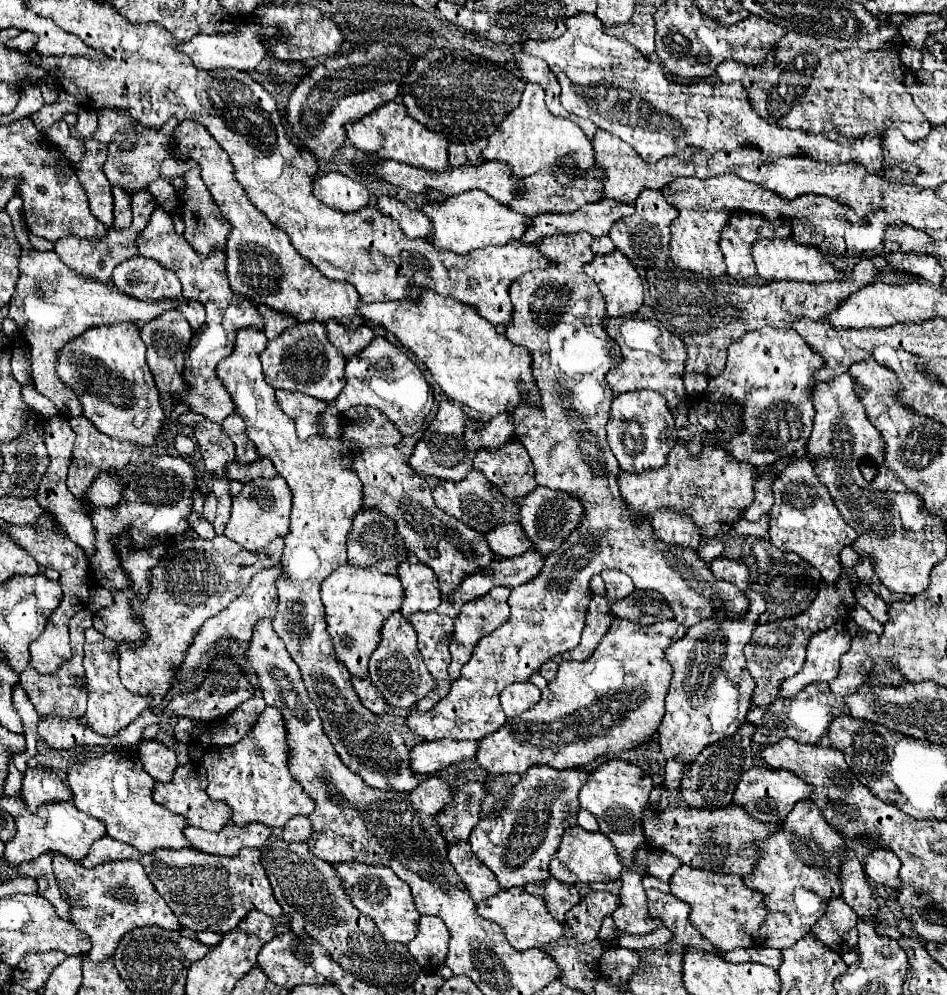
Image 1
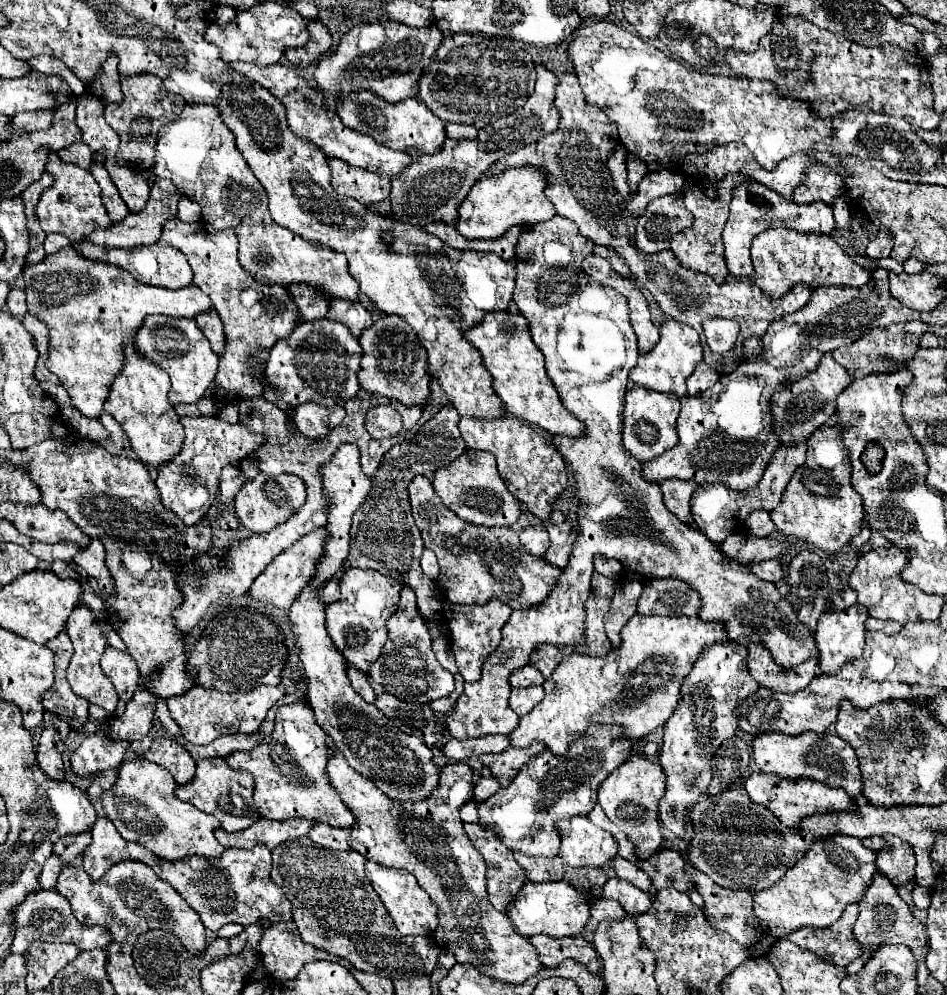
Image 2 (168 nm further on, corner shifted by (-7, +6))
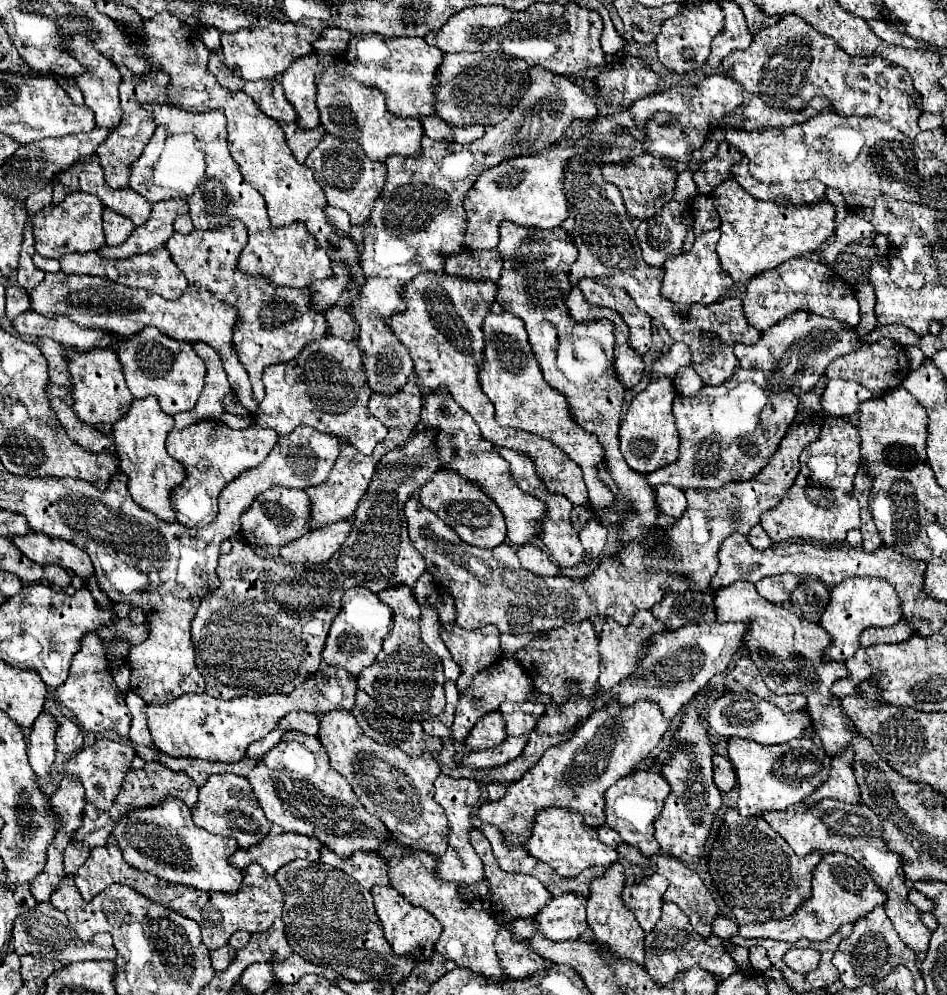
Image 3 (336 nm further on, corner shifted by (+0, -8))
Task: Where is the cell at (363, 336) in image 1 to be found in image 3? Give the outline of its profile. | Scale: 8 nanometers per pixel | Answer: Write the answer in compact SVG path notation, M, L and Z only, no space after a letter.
M329 308L327 310L327 322L329 322L329 334L333 336L339 336L343 340L353 340L355 338L355 328L357 328L357 322L351 314L347 314L343 308Z

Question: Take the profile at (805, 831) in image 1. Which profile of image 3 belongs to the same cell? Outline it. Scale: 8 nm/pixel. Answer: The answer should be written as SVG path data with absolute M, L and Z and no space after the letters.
M825 854L813 872L813 894L811 898L789 918L785 920L767 920L761 924L739 926L743 938L773 938L785 942L797 942L799 938L809 940L827 940L843 924L855 924L861 916L867 916L875 906L883 906L887 894L877 888L871 874L845 854Z

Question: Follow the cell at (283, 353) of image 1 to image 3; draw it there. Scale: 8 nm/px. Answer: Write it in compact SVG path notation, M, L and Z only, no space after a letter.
M335 336L315 340L291 362L269 366L263 384L267 394L253 418L261 428L273 428L279 436L291 434L297 426L311 426L349 442L361 454L371 454L387 436L387 428L367 410L371 388L365 376L363 350L355 340L345 342Z

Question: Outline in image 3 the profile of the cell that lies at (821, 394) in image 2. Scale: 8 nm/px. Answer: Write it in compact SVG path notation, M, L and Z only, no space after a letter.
M829 380L825 394L823 394L823 412L827 416L853 416L857 408L865 400L881 398L885 392L869 392L865 386L853 380Z

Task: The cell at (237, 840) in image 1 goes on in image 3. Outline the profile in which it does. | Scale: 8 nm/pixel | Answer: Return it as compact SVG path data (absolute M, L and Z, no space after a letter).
M273 826L269 836L257 846L241 848L231 856L231 864L237 868L247 868L249 864L261 864L269 874L275 874L281 866L291 860L303 858L317 862L321 858L323 844L313 840L313 836L303 836L297 832L283 832L283 828Z

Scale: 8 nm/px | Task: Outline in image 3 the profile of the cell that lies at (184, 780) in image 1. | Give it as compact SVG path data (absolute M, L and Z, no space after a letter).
M213 774L199 788L199 800L191 810L193 810L193 820L197 822L197 826L205 828L211 834L231 836L239 842L241 848L249 848L253 844L259 844L271 830L271 824L259 806L261 804L253 796L251 784L245 776Z

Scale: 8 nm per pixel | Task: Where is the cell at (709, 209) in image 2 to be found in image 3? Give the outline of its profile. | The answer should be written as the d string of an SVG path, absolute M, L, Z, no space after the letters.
M719 230L703 232L699 238L695 238L695 244L687 254L671 256L663 264L665 278L661 282L661 296L665 296L677 306L681 318L687 318L687 312L693 304L705 304L705 306L713 304L721 296L725 296L733 286L733 280L725 276L725 270L721 268L721 262L717 260L717 252L715 252L717 240L719 240Z

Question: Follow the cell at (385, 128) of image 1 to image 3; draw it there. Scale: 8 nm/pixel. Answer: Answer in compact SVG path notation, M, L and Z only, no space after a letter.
M333 64L325 68L317 84L317 108L321 112L321 124L329 134L355 140L371 160L385 162L385 158L391 154L421 154L421 122L407 116L391 116L385 106L385 96L377 88L359 84L351 76L345 76L345 72L337 72Z

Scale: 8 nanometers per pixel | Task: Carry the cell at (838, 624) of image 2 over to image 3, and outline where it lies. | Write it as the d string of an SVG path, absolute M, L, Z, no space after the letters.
M853 578L847 582L837 584L831 590L829 608L821 616L821 626L831 634L833 642L825 652L825 660L845 662L849 660L859 648L859 636L865 628L885 628L893 626L903 618L901 600L895 588L887 580L877 578Z

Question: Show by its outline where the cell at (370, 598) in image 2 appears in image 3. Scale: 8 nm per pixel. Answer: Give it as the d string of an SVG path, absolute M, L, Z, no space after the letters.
M363 586L349 588L343 594L343 606L341 612L335 616L325 648L323 648L323 660L331 666L341 666L353 674L361 672L363 668L371 666L375 662L375 656L381 650L385 634L391 630L393 612L387 604L383 604L377 594L369 592Z

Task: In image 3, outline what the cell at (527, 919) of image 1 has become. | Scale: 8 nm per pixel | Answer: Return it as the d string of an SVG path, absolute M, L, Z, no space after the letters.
M561 894L553 898L537 916L539 930L545 938L559 942L569 938L579 938L587 930L585 920L585 896L575 894Z

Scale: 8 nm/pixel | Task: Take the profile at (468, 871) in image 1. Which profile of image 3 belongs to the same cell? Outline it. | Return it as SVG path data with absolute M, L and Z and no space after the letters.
M475 828L475 830L469 834L469 840L471 840L471 846L475 848L475 852L479 854L479 858L483 860L485 878L487 878L487 882L489 882L491 896L495 898L497 904L501 904L501 906L499 906L499 914L501 914L501 918L503 918L505 922L517 920L517 916L519 916L519 918L523 918L523 916L527 916L527 918L529 918L529 916L535 916L545 904L549 904L549 900L551 900L553 896L551 896L551 892L549 892L537 878L527 876L527 874L507 874L507 872L503 872L503 870L499 868L497 860L493 858L491 844L489 844L489 840L483 836L481 830Z

